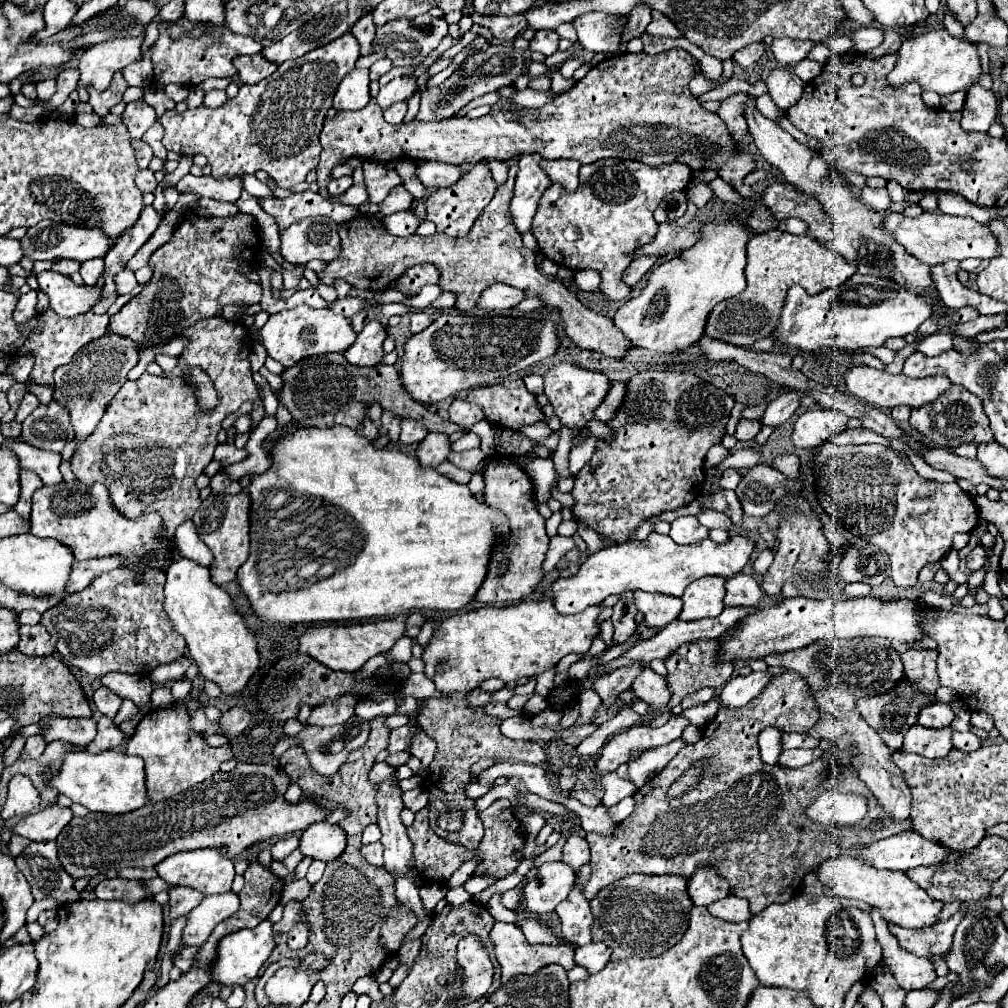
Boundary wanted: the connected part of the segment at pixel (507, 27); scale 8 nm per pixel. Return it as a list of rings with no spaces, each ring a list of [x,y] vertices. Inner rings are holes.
[[[523,12],[511,18],[505,18],[505,16],[487,18],[481,14],[473,14],[473,22],[487,28],[493,34],[493,38],[499,38],[499,40],[515,40],[527,28],[527,20]]]

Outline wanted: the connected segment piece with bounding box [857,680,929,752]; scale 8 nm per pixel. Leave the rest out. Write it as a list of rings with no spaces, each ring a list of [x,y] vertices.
[[[903,680],[893,692],[857,700],[859,714],[869,722],[869,726],[879,732],[885,746],[897,752],[903,744],[905,732],[917,722],[919,706],[929,698],[911,688],[909,680]]]

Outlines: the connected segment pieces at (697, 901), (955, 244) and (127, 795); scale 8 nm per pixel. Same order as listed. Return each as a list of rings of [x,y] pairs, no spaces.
[[[699,868],[689,878],[689,896],[695,906],[709,906],[729,896],[729,882],[717,876],[713,868]]]
[[[897,212],[885,216],[883,226],[905,246],[909,254],[917,256],[917,260],[925,260],[925,264],[929,266],[943,264],[947,260],[957,262],[961,262],[963,258],[991,260],[993,256],[999,256],[999,244],[995,234],[987,226],[975,222],[973,218],[959,218],[933,212],[923,212],[919,218],[907,218],[901,212]]]
[[[85,750],[71,752],[65,756],[61,772],[53,776],[49,784],[91,812],[125,814],[149,804],[143,766],[143,758],[129,756],[119,750],[105,750],[101,754],[89,754]]]

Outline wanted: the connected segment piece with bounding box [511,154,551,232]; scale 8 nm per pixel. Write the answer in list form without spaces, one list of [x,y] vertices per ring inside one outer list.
[[[537,154],[519,158],[519,172],[515,178],[515,196],[511,200],[511,216],[515,226],[521,226],[521,232],[529,230],[541,192],[545,192],[545,188],[551,184],[549,176],[539,166],[539,162],[541,158]]]

